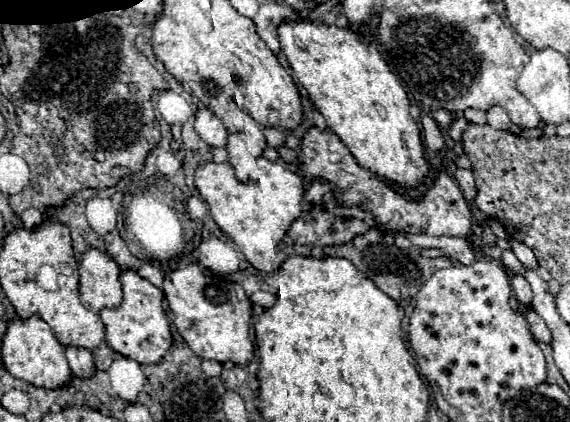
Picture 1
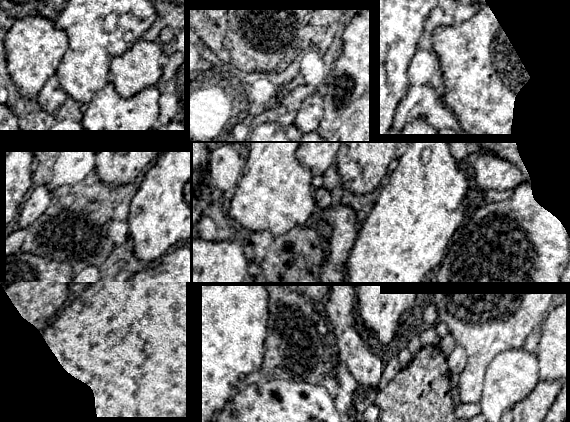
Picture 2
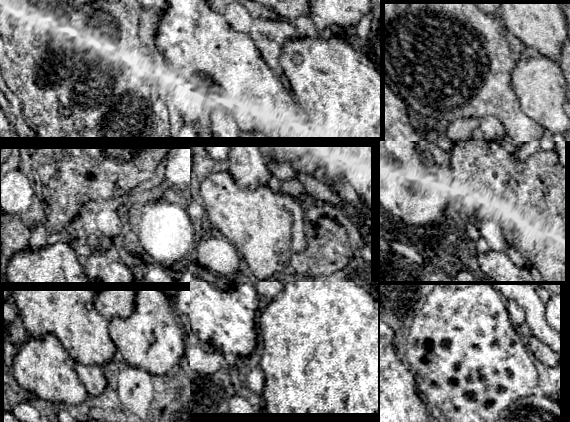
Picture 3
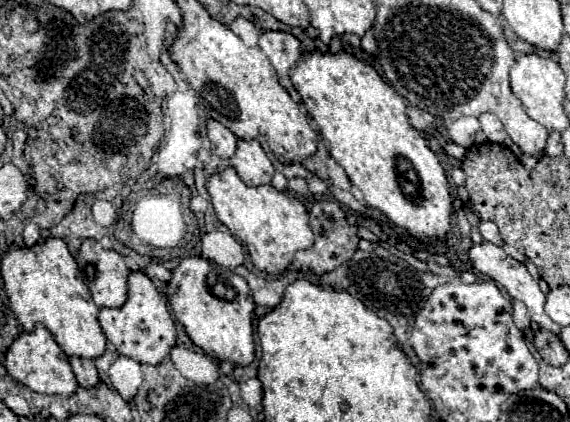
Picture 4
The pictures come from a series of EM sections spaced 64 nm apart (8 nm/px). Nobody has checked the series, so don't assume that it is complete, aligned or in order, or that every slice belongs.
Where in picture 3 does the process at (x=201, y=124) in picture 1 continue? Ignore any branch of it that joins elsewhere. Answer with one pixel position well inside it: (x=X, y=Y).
(x=225, y=132)

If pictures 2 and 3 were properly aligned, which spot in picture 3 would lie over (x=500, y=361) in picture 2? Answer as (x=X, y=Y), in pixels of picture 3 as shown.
(x=522, y=91)

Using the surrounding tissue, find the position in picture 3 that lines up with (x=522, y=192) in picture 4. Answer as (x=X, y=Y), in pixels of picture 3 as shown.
(x=509, y=191)

